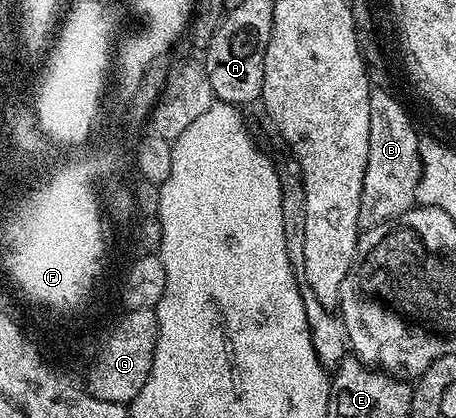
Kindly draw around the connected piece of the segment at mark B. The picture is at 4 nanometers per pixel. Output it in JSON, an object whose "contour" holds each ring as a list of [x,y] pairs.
{"contour":[[[375,90],[369,98],[369,162],[365,166],[359,211],[360,221],[367,226],[383,224],[416,207],[415,195],[423,173],[420,133],[415,133],[410,114],[390,95],[394,96],[387,90]]]}

